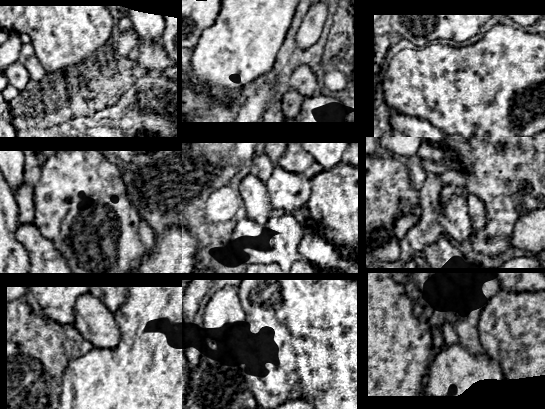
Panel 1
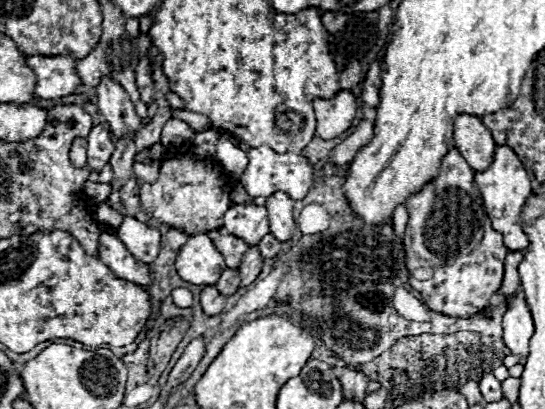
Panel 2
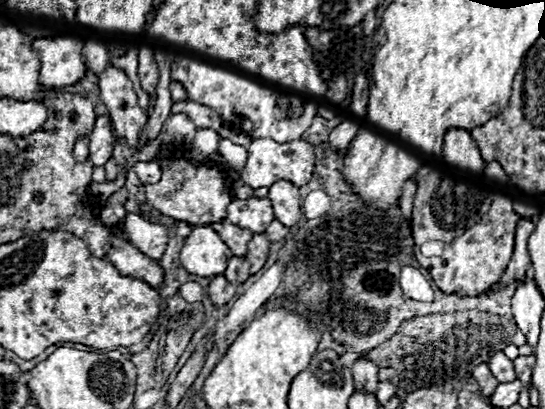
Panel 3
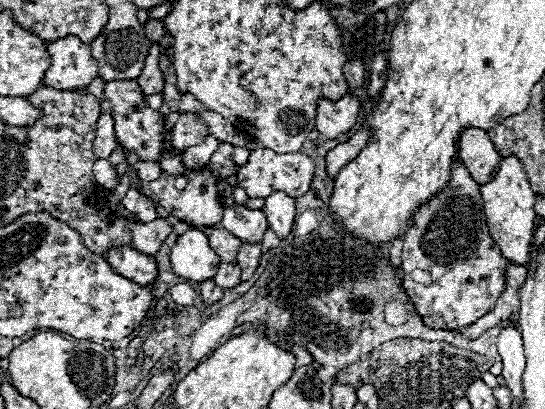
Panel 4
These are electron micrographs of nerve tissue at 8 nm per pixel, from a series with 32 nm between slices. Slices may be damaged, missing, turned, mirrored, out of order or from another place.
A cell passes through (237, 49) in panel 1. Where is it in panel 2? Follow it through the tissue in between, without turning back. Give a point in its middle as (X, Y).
(240, 390)

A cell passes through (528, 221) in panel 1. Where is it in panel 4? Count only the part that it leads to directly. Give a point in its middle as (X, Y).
(16, 111)

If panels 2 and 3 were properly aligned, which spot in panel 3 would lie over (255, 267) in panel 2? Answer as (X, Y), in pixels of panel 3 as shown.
(263, 254)

